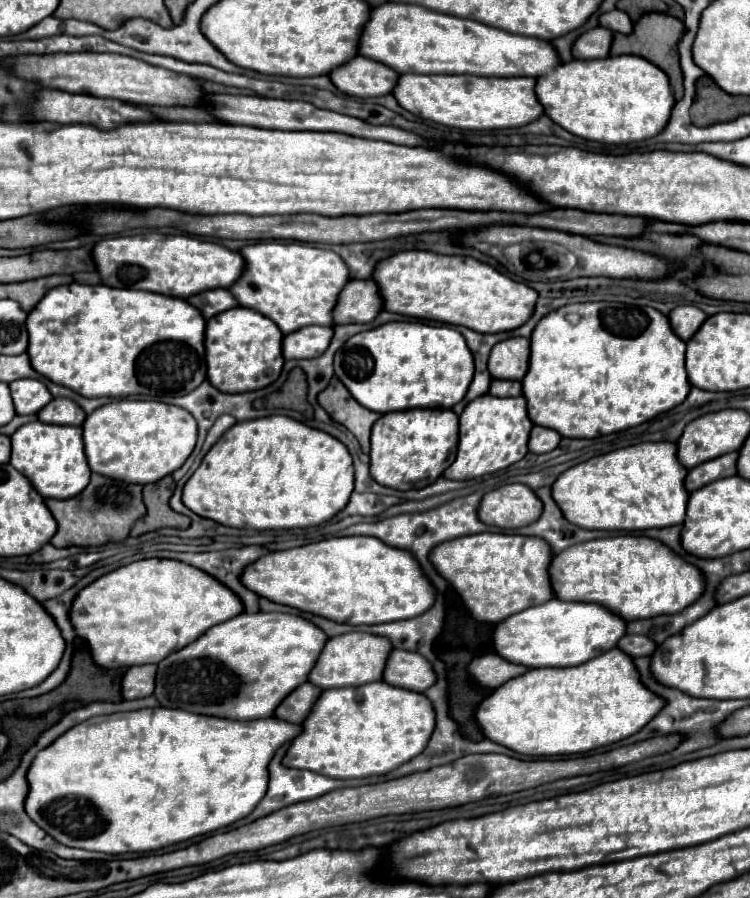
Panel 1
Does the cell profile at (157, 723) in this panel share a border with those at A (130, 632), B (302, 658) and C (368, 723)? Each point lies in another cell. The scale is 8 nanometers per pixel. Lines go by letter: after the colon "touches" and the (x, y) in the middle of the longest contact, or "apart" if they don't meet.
A: apart
B: touches (215, 716)
C: touches (299, 733)

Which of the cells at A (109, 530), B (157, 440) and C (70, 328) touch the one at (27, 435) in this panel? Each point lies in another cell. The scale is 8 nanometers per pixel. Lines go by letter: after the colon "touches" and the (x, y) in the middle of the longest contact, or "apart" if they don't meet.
A: touches (60, 498)
B: touches (84, 450)
C: apart

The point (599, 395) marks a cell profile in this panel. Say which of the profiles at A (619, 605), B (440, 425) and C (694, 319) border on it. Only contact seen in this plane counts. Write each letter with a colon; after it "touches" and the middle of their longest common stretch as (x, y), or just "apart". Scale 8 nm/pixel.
A: apart
B: apart
C: touches (673, 330)

